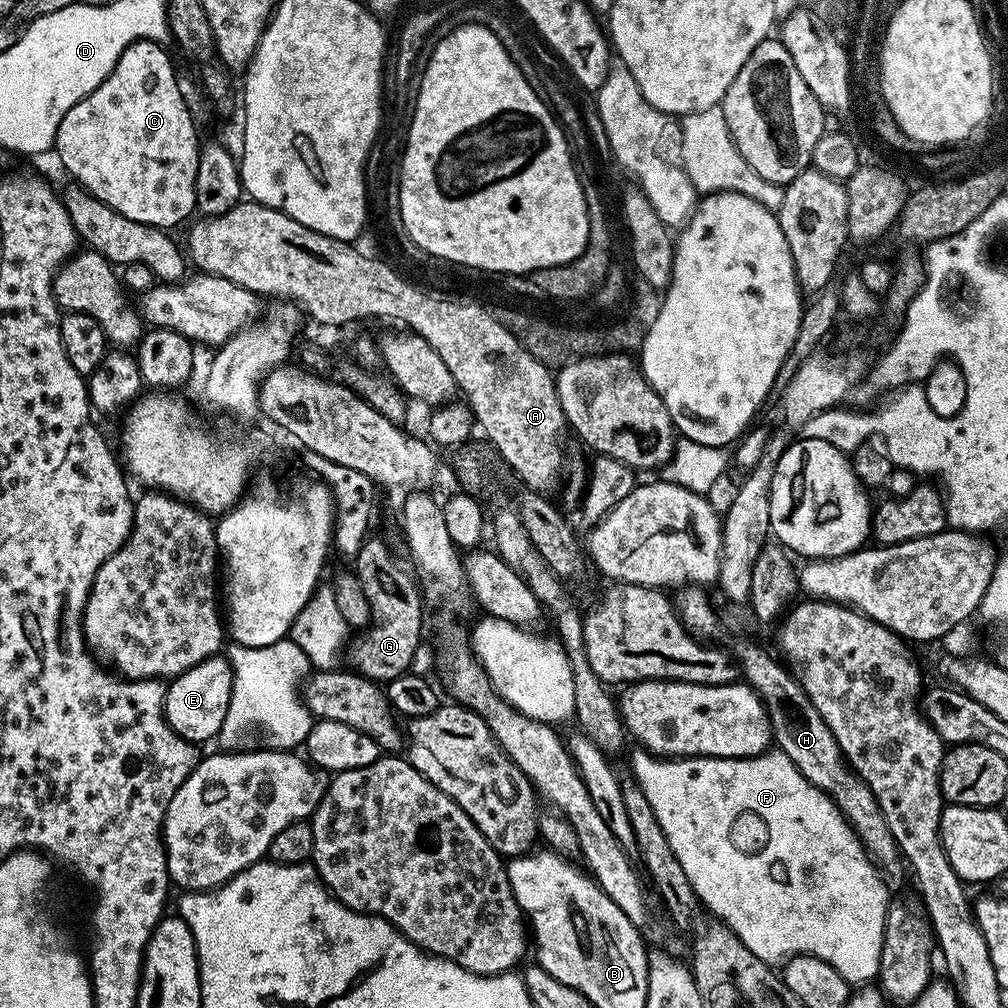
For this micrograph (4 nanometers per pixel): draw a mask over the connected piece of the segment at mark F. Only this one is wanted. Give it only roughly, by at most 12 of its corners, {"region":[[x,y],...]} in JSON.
{"region":[[786,754],[632,756],[697,901],[879,977],[889,885]]}

